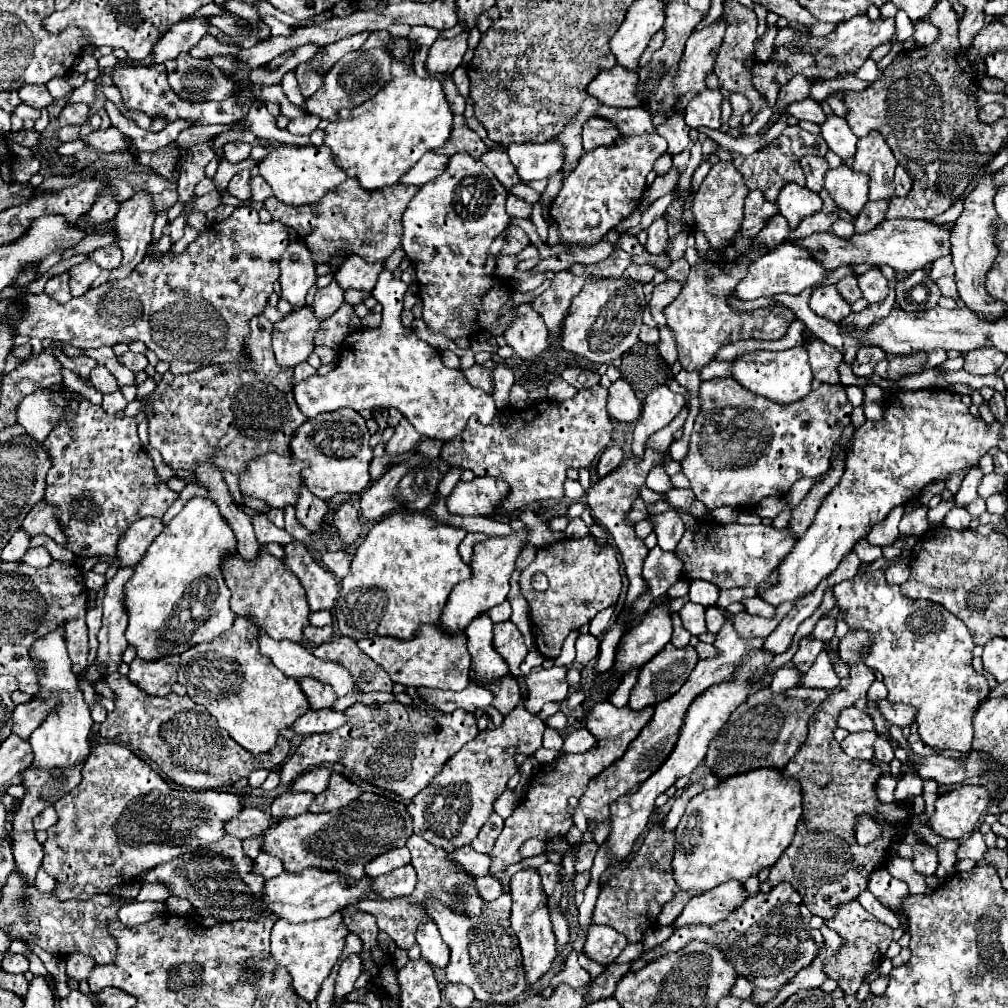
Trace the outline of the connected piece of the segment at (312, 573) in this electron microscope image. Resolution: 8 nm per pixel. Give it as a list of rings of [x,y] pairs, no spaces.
[[[297,541],[285,545],[283,549],[283,563],[285,567],[289,567],[289,571],[293,571],[299,577],[301,585],[305,587],[311,611],[333,609],[339,593],[339,585],[337,579],[333,579],[333,573],[325,571],[315,559],[311,559],[307,547]]]

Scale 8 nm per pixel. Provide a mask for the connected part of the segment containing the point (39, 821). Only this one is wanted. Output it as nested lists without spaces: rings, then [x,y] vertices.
[[[47,807],[37,817],[33,817],[33,831],[49,829],[53,823],[57,823],[57,813],[53,807]]]

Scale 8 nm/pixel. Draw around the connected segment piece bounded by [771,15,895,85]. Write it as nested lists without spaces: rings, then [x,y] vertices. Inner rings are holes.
[[[867,15],[863,17],[853,17],[845,23],[839,23],[837,29],[833,33],[829,33],[827,37],[805,37],[801,33],[797,33],[795,29],[791,27],[785,27],[777,33],[777,39],[775,39],[775,51],[771,55],[771,61],[785,61],[789,67],[787,69],[779,69],[775,79],[785,85],[795,73],[803,73],[805,77],[815,77],[817,81],[825,81],[825,79],[835,79],[839,73],[849,73],[849,71],[855,71],[857,67],[863,65],[863,61],[869,57],[869,53],[883,45],[883,43],[889,43],[893,39],[893,33],[895,33],[895,25],[893,25],[893,19],[883,19],[879,17],[877,21],[871,21]],[[789,43],[797,43],[797,47],[803,49],[803,53],[809,53],[813,57],[813,63],[815,65],[803,65],[803,53],[801,55],[791,55],[787,45]]]

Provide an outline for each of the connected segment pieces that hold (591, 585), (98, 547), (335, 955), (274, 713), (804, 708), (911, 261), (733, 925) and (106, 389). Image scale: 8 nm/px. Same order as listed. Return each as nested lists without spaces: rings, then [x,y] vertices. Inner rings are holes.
[[[593,535],[581,539],[559,539],[557,543],[539,549],[533,563],[523,569],[521,579],[521,595],[529,603],[531,617],[531,633],[535,639],[535,647],[543,657],[555,659],[561,653],[565,637],[589,623],[599,611],[607,609],[619,599],[621,593],[621,573],[619,561],[613,545],[599,545]],[[535,573],[545,573],[549,579],[549,589],[539,593],[531,587],[531,579]]]
[[[81,397],[81,411],[77,419],[69,423],[69,427],[57,427],[49,439],[45,439],[43,449],[51,461],[51,469],[47,471],[47,491],[45,501],[57,503],[63,533],[69,539],[69,549],[77,557],[117,557],[117,543],[129,525],[141,517],[153,515],[163,517],[165,511],[179,499],[179,493],[171,491],[165,483],[159,481],[153,461],[139,443],[137,423],[133,417],[113,417],[103,413],[101,405],[93,405],[91,401]]]
[[[339,911],[331,917],[305,923],[289,923],[285,919],[277,919],[271,931],[271,955],[277,959],[277,963],[283,963],[283,967],[289,969],[295,991],[303,999],[313,1001],[321,989],[321,983],[329,977],[331,969],[339,961],[347,935],[349,929],[343,923],[343,915]]]
[[[239,617],[233,625],[235,627],[229,633],[225,633],[221,639],[195,645],[193,649],[181,653],[181,667],[177,681],[187,689],[189,697],[195,703],[203,705],[217,719],[217,723],[229,733],[231,739],[235,739],[253,757],[259,757],[277,745],[279,733],[283,729],[291,729],[291,725],[309,709],[309,701],[295,679],[289,679],[281,669],[277,669],[271,663],[271,659],[265,659],[265,655],[259,653],[257,625],[251,619],[243,617]]]
[[[761,689],[745,703],[741,703],[725,723],[725,727],[709,743],[705,763],[721,779],[737,775],[741,771],[751,771],[757,767],[777,767],[783,769],[789,759],[801,749],[809,733],[809,719],[813,711],[827,697],[825,689],[789,689],[781,695],[773,695],[769,689]]]
[[[893,219],[893,221],[883,221],[879,227],[875,227],[869,233],[855,235],[851,241],[839,239],[833,233],[821,233],[821,235],[811,235],[809,239],[797,239],[799,245],[811,247],[813,257],[821,259],[821,263],[829,263],[831,269],[837,269],[841,265],[849,263],[869,263],[873,267],[879,265],[889,265],[897,273],[915,273],[917,269],[925,269],[927,265],[935,263],[939,257],[951,253],[951,237],[953,229],[945,229],[939,223],[933,221],[913,221],[913,219]]]
[[[779,883],[769,893],[757,893],[745,899],[745,903],[733,909],[723,921],[713,925],[685,925],[661,943],[655,951],[643,953],[645,961],[655,961],[669,951],[679,951],[691,939],[701,939],[723,949],[725,957],[737,967],[737,975],[743,975],[755,983],[755,989],[777,989],[791,981],[801,969],[805,969],[817,955],[817,945],[811,939],[811,911],[803,903],[803,897],[791,883]]]
[[[97,365],[97,367],[91,371],[91,377],[89,377],[89,379],[93,381],[93,385],[95,385],[101,393],[113,393],[113,391],[119,389],[119,381],[117,381],[115,375],[113,375],[107,367],[103,367],[103,365]]]

